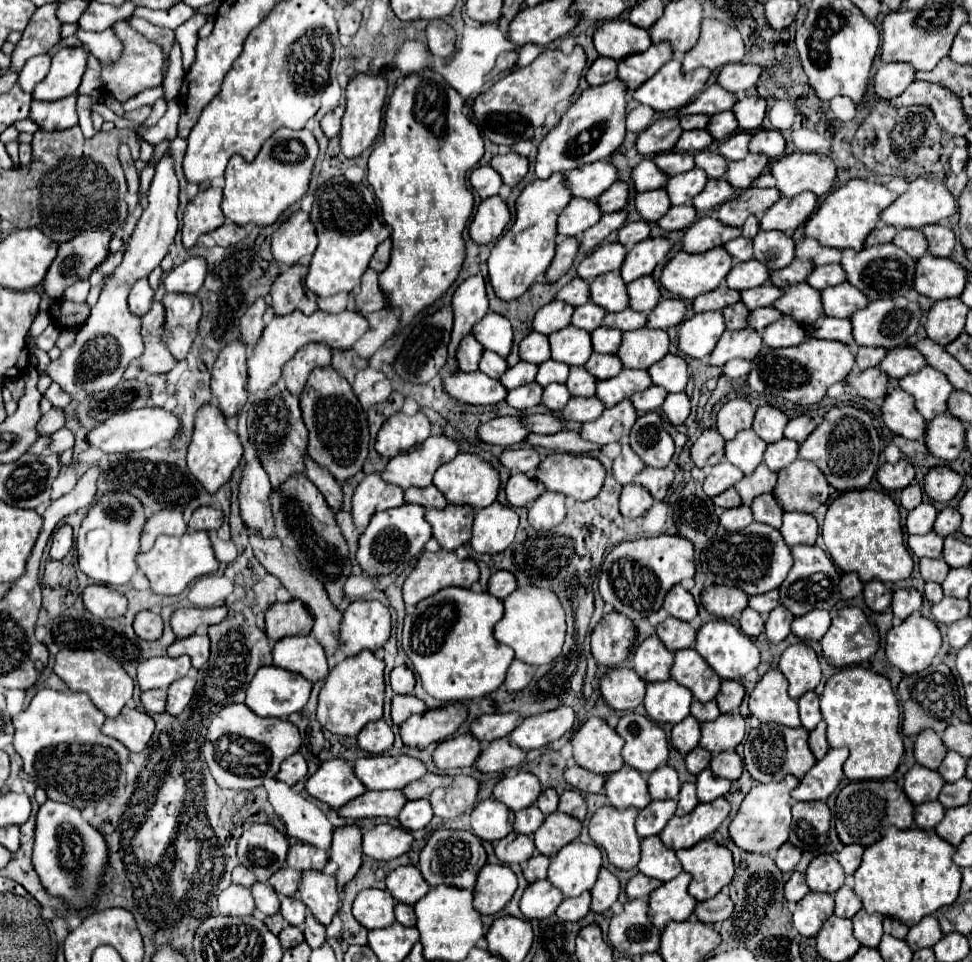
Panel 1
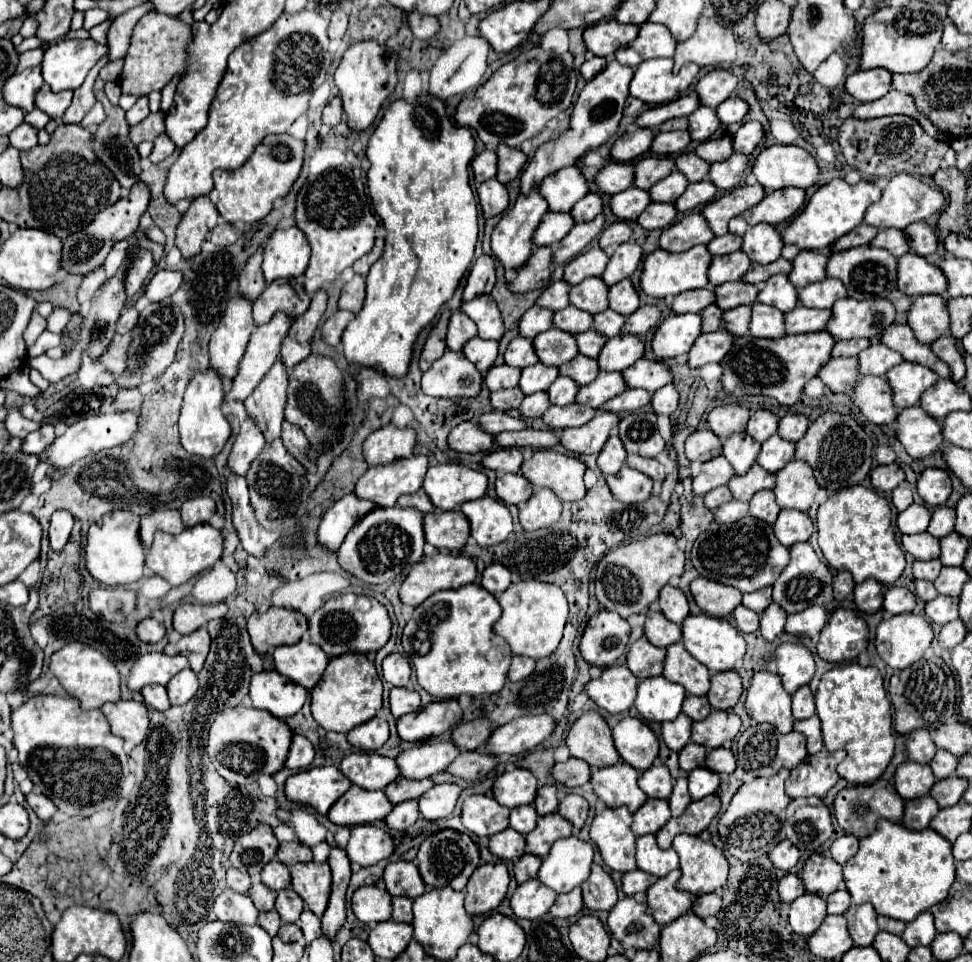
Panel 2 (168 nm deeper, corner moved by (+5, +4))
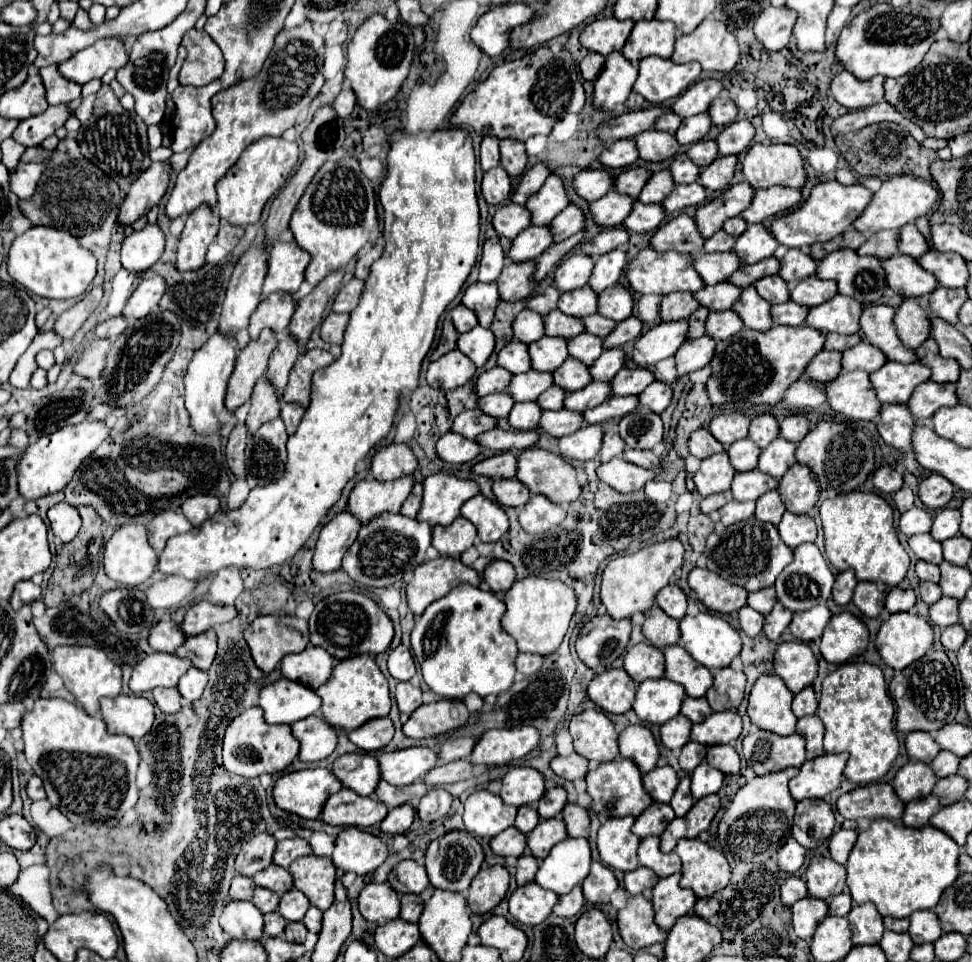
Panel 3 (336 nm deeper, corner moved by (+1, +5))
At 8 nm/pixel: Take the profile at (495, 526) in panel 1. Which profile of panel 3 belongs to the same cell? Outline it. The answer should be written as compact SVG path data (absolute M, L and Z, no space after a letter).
M477 494L463 504L461 516L477 528L481 542L495 542L509 530L505 510L497 502L485 498L483 494Z

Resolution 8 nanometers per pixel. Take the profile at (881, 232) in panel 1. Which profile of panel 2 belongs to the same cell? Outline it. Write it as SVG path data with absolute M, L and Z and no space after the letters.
M859 225L857 229L853 229L853 233L841 237L841 241L837 241L837 245L833 247L833 251L841 251L841 249L849 249L849 247L857 247L857 245L863 245L863 243L869 243L875 235L877 235L877 227L871 227L871 225Z

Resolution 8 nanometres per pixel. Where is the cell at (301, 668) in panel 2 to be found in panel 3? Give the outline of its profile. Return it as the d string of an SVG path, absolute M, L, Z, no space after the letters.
M309 646L299 654L285 656L285 660L281 660L281 670L285 678L307 684L309 688L317 690L331 676L333 658L323 648Z

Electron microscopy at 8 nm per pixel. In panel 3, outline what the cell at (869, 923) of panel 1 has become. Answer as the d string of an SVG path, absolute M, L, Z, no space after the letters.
M873 902L853 906L847 920L853 944L879 944L885 928L881 922L881 914L877 912Z

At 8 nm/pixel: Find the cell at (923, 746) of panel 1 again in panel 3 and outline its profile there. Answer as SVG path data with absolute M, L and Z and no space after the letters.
M909 732L905 738L905 748L911 760L919 762L931 762L939 754L939 744L929 732Z

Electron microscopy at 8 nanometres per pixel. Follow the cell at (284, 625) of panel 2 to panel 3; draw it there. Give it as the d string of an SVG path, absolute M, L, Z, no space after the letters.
M259 616L247 626L245 642L253 662L265 674L273 672L283 656L301 652L309 644L303 632L285 626L279 616Z

